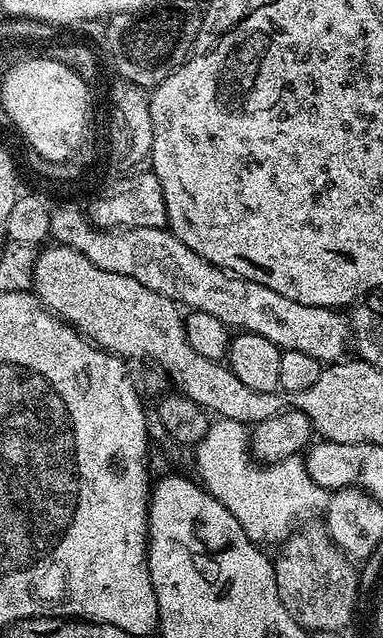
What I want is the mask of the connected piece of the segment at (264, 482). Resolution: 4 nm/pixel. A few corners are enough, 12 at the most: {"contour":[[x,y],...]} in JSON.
{"contour":[[212,421],[205,490],[254,544],[277,544],[323,492],[302,455],[261,465],[246,425]]}

